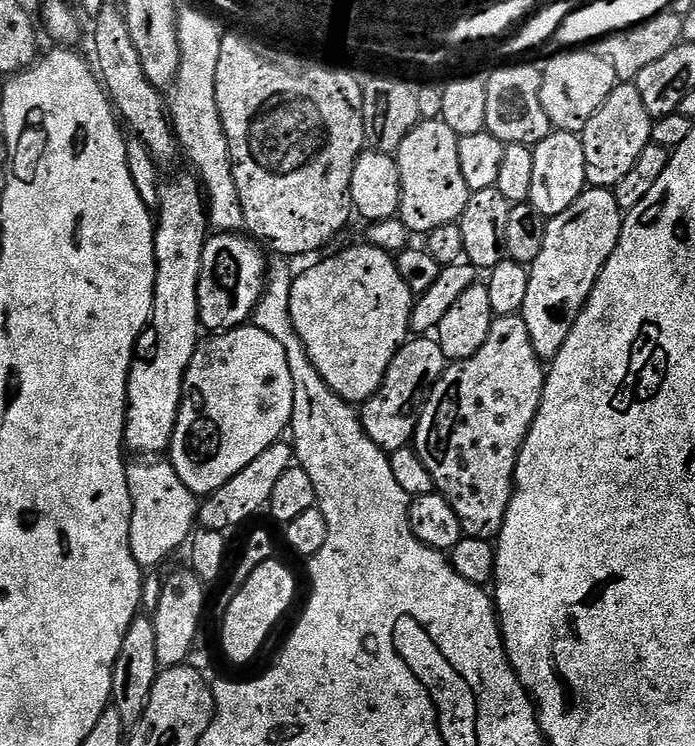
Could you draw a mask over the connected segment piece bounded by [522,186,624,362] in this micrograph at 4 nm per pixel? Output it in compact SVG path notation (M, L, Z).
M585 187L579 198L562 214L551 217L544 225L542 250L538 250L538 258L528 268L530 287L526 289L523 318L526 330L530 334L530 342L534 342L534 350L540 355L541 361L550 362L562 350L578 314L584 309L584 303L590 298L594 286L598 282L600 272L606 266L610 254L618 246L620 231L624 225L622 209L616 201L615 191L611 188Z

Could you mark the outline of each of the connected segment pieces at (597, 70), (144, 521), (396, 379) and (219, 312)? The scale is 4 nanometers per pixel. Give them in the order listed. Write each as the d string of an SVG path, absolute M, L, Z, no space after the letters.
M590 50L561 51L548 65L543 65L542 71L542 110L546 110L553 129L562 132L583 133L590 118L594 118L602 102L606 102L618 83L610 62L598 58Z
M156 458L151 462L140 462L144 464L132 464L127 465L128 469L128 489L130 490L130 502L132 503L132 521L130 522L130 550L134 554L134 562L138 562L138 566L141 570L156 570L160 567L159 564L167 558L171 552L176 552L184 543L189 543L190 537L193 535L194 529L198 524L198 497L195 492L191 492L187 486L182 482L182 478L178 478L178 474L172 469L171 463L162 461L163 459Z
M412 338L396 351L386 370L382 386L370 399L364 401L358 412L366 434L379 448L391 454L394 450L407 448L413 443L418 409L426 393L444 373L445 367L442 346L436 338Z
M221 232L205 239L198 282L198 306L200 323L207 331L209 328L209 333L219 334L229 328L247 325L251 321L260 295L264 292L266 259L264 260L263 255L265 253L261 245L244 234Z

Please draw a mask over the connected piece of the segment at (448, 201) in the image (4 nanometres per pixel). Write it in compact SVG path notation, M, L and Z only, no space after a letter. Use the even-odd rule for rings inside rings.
M441 118L421 120L402 138L394 159L400 175L400 211L398 218L407 226L409 233L427 234L438 226L455 224L466 210L470 195L466 178L458 167L458 142L460 137Z

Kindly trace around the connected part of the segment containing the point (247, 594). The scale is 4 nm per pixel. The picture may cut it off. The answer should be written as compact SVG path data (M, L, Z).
M273 558L262 562L250 578L246 578L246 586L238 590L231 597L228 609L224 612L224 621L220 624L220 644L224 647L224 656L232 664L248 664L264 648L264 643L268 640L268 635L276 628L276 623L288 612L288 607L292 604L292 599L296 596L296 580L292 577L292 572L284 564L279 564L279 559Z

